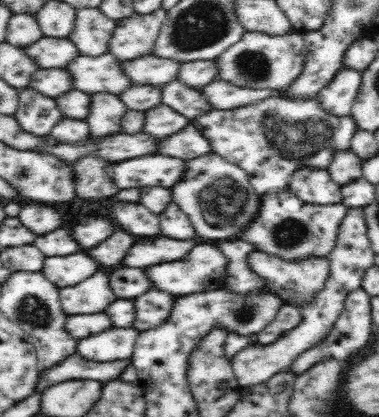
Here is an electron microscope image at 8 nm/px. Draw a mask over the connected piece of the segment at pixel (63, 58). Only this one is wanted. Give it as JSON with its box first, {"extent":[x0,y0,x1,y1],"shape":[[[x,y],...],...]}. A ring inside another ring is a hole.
{"extent":[25,36,80,68],"shape":[[[43,36],[35,43],[28,45],[25,53],[39,68],[64,68],[80,51],[75,44],[67,38],[54,38]]]}

